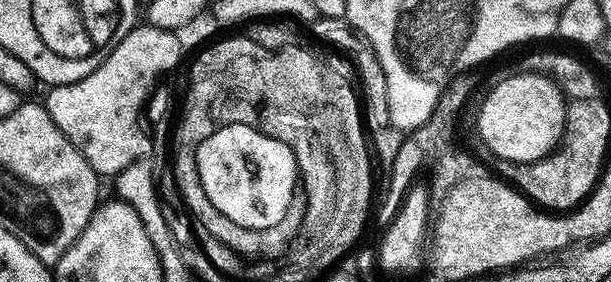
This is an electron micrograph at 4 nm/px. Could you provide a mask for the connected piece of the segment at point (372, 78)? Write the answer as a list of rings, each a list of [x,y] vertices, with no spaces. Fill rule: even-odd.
[[[319,16],[313,22],[312,28],[314,28],[316,36],[323,37],[328,44],[335,45],[336,48],[343,49],[344,52],[351,53],[354,56],[354,65],[358,68],[358,77],[362,80],[360,97],[364,102],[364,128],[368,134],[368,141],[377,160],[379,157],[384,166],[390,167],[394,157],[400,151],[404,133],[392,123],[392,115],[388,111],[388,79],[384,79],[384,67],[380,67],[380,59],[376,55],[376,51],[370,46],[366,36],[359,33],[345,17]]]

